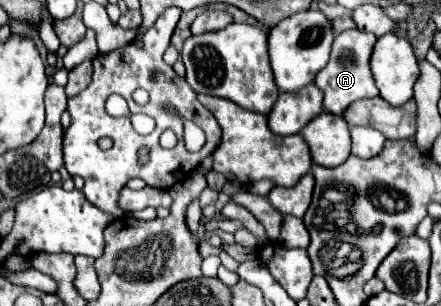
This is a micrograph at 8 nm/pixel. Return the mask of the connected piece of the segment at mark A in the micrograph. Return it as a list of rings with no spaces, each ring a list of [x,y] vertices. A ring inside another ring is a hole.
[[[343,31],[335,37],[333,41],[333,49],[331,49],[331,59],[325,65],[325,69],[321,69],[315,77],[315,85],[325,93],[325,111],[333,113],[333,115],[343,115],[345,109],[363,97],[377,97],[379,89],[375,87],[375,79],[369,67],[369,59],[373,53],[373,47],[377,43],[377,37],[373,33],[365,33],[365,31],[357,31],[359,37],[357,41],[349,41],[349,31]]]

